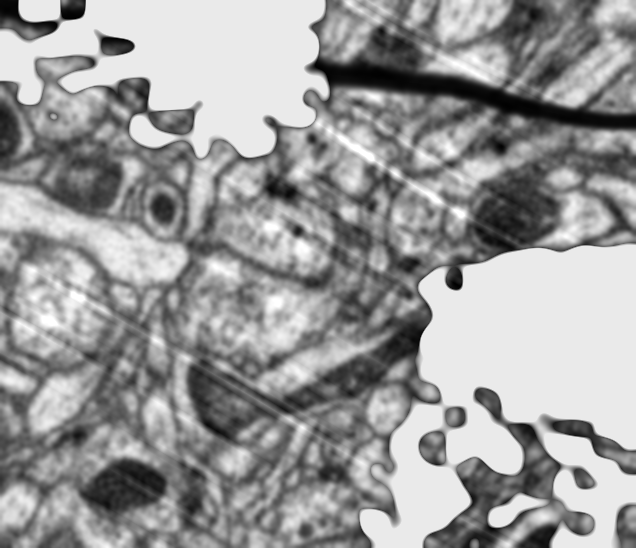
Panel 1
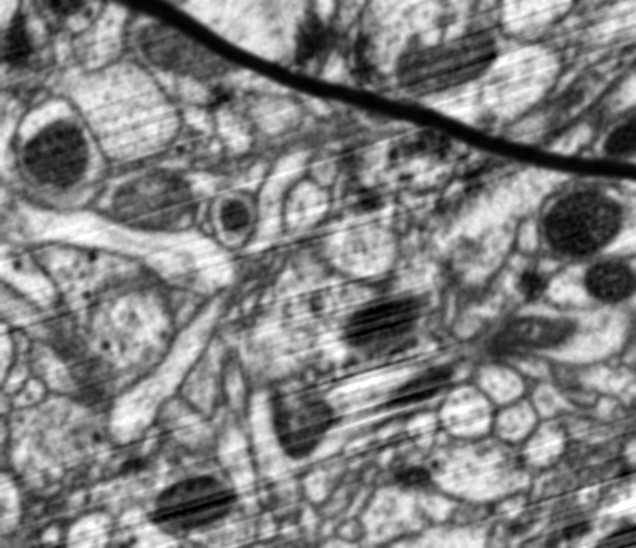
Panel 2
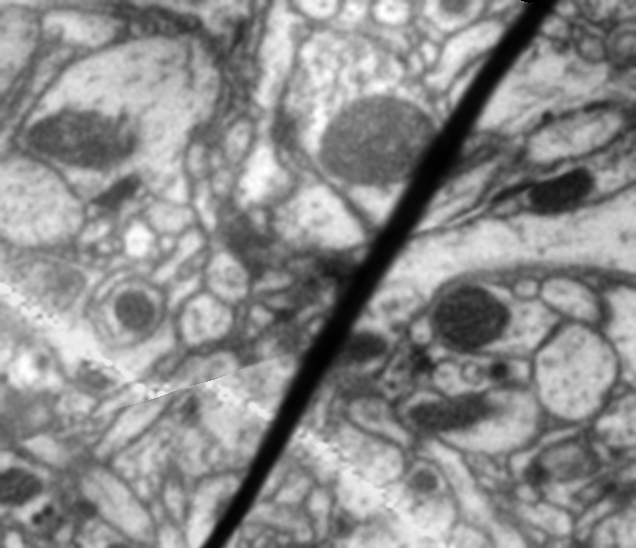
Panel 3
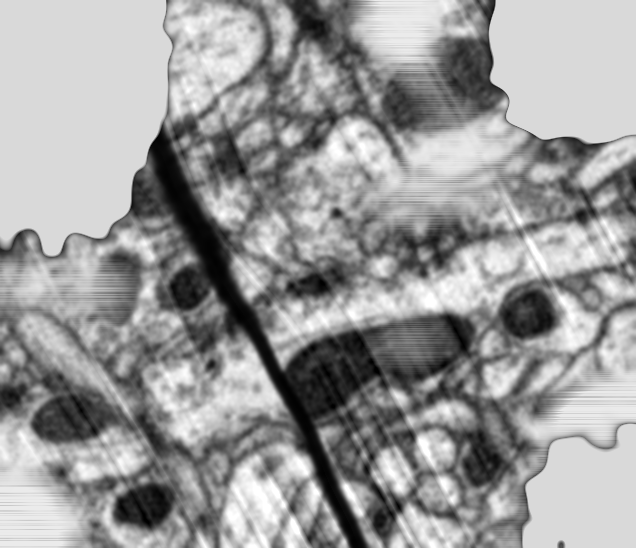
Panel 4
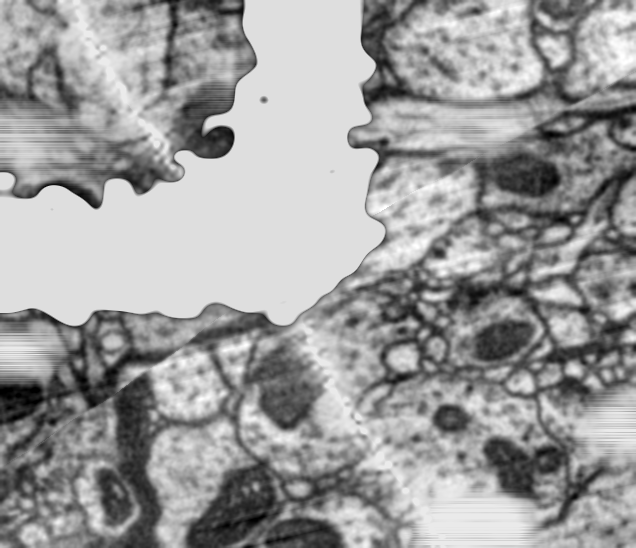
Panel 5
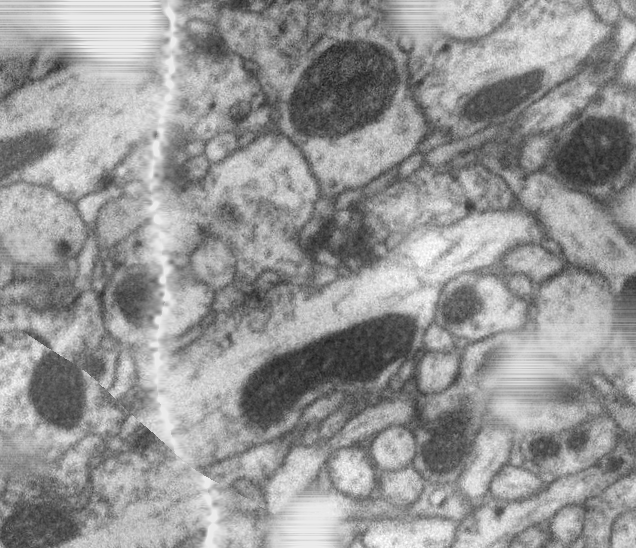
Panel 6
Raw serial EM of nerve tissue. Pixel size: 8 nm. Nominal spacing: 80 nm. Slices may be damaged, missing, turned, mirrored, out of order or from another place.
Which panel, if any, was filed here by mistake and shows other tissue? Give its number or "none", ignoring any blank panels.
5

